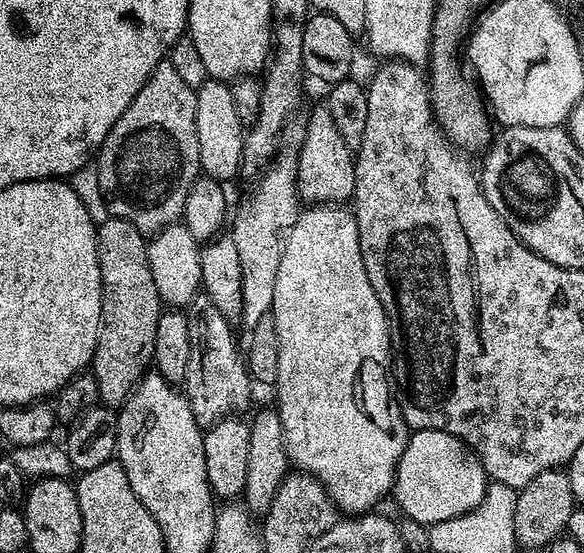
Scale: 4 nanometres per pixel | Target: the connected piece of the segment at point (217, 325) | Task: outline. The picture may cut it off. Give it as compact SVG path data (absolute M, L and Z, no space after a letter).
M203 292L195 295L185 313L189 320L189 372L185 393L193 420L197 420L201 428L210 428L226 418L246 415L252 409L253 379L247 373L247 363L240 345L238 348L235 344L232 323L221 316L217 304L213 304L213 300L209 300Z

